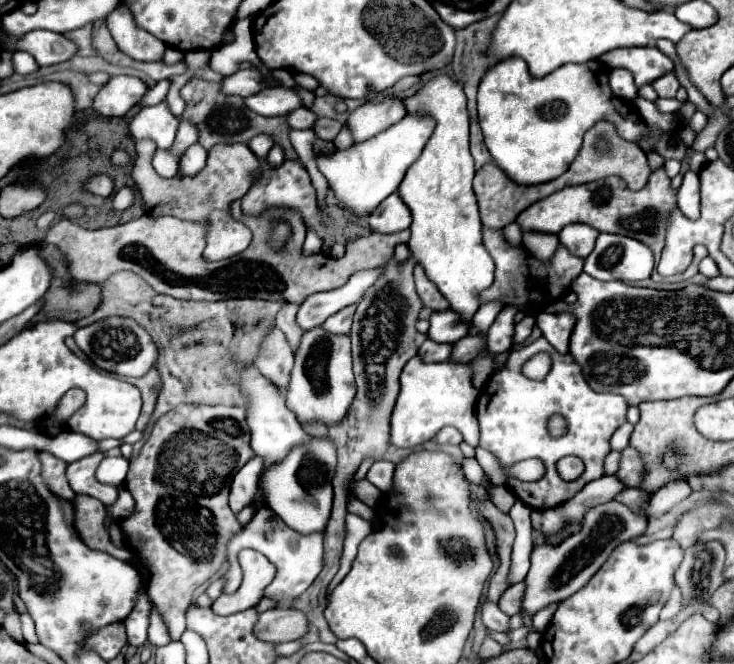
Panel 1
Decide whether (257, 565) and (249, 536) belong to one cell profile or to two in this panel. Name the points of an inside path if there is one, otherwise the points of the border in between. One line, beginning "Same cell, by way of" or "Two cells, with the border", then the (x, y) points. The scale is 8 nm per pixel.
Two cells, with the border (243, 579), (242, 566), (238, 557), (244, 549), (253, 549), (260, 552), (269, 562), (275, 565), (276, 573)

